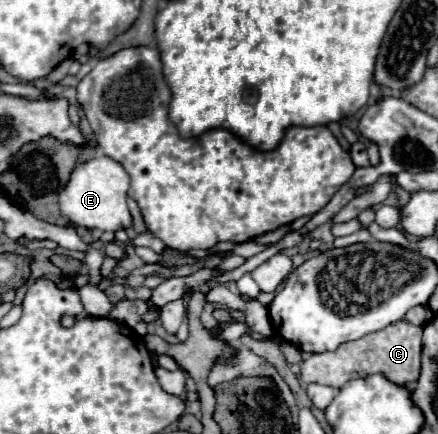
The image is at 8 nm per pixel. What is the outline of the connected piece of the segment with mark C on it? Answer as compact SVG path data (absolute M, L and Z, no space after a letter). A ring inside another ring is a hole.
M400 320L396 324L388 324L378 332L362 336L360 340L340 344L340 348L334 352L310 354L300 364L300 378L306 384L316 382L338 390L356 376L384 372L392 382L414 388L420 376L420 354L422 354L422 326L414 326L406 320Z

